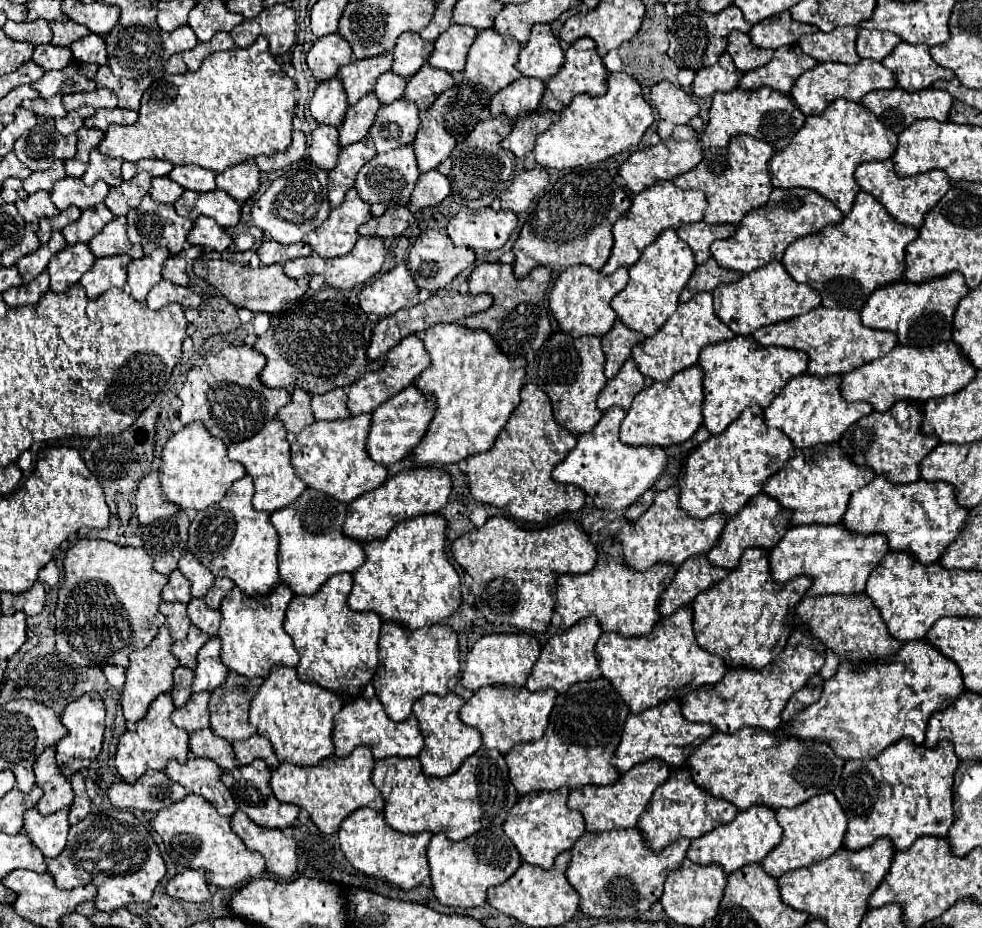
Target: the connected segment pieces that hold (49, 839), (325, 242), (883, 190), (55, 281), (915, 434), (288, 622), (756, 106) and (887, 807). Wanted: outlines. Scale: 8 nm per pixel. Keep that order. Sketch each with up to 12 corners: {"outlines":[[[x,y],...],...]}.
{"outlines":[[[27,809],[23,833],[45,857],[67,841],[69,811]],[[355,189],[307,245],[325,259],[347,255],[371,219]],[[893,163],[855,171],[895,221],[919,229],[949,191],[943,171],[897,177]],[[85,243],[67,245],[47,265],[53,293],[67,291],[91,269]],[[869,413],[839,439],[855,465],[893,483],[919,481],[917,465],[939,445],[909,419]],[[351,573],[293,597],[297,677],[359,697],[379,665],[377,613],[349,609]],[[769,87],[713,95],[701,133],[727,147],[747,133],[781,151],[805,123]],[[897,741],[847,761],[843,849],[947,837],[959,759]]]}

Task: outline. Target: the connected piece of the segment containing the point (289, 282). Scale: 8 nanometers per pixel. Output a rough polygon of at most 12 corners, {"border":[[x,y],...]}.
{"border":[[197,259],[193,273],[235,307],[277,313],[309,277],[283,267]]}

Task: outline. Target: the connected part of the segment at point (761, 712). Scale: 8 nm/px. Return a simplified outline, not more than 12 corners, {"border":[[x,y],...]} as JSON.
{"border":[[795,631],[765,669],[729,669],[681,699],[687,721],[773,733],[825,655]]}

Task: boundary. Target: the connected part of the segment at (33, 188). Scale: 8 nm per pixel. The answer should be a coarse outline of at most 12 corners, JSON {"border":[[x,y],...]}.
{"border":[[61,161],[51,169],[31,173],[23,181],[25,191],[51,191],[53,183],[67,177]]}

